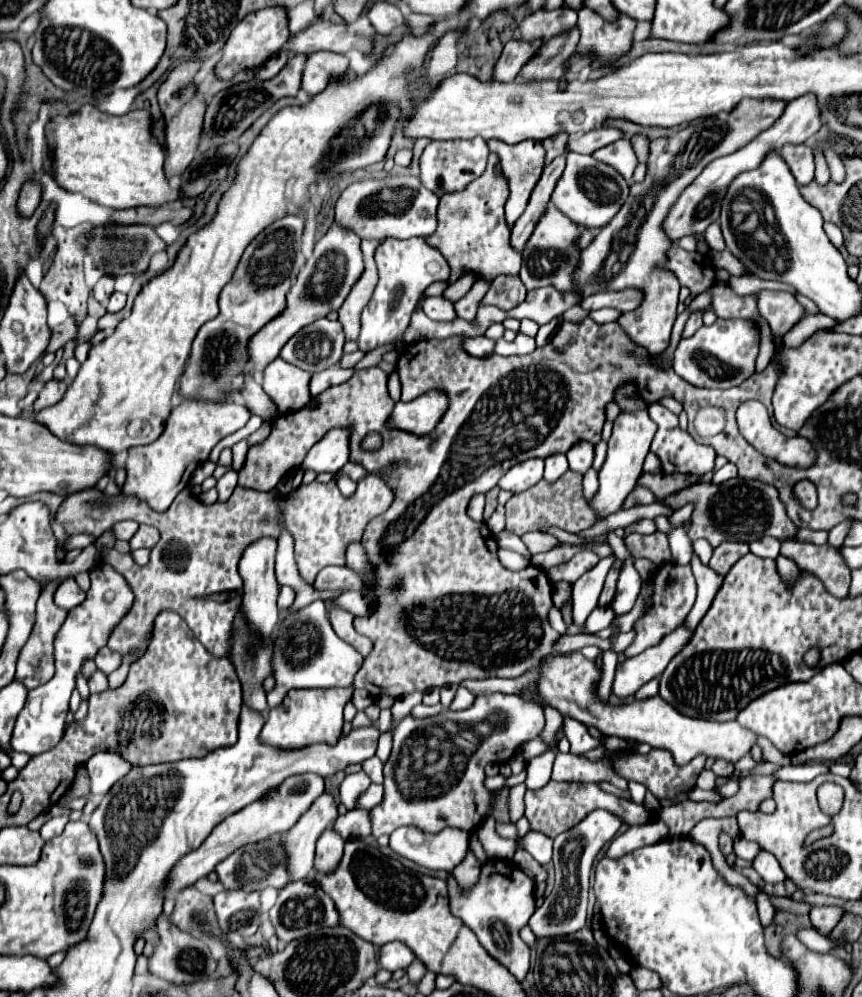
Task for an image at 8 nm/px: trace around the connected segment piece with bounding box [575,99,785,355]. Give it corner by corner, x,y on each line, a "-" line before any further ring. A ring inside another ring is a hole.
745,99
737,109
733,109
727,117
709,117
697,119
685,129
677,131
671,137
661,137
651,141
649,159
647,159
647,175
641,183
631,185
631,193
619,213
601,227
599,235
591,241
591,245
581,253
579,269
577,269
577,285
581,289
581,297
589,297
599,291
609,289
627,289
639,287
645,295
643,303
629,313
619,317
619,325
631,335
631,339
649,353
663,353
669,347
673,323
677,319
677,297
679,283
673,273
665,269
657,269
655,265
665,261
665,251
671,247
665,237
661,223
669,211
669,207
677,201
681,191
717,157
725,157
735,153
757,133
763,133
773,125
777,117
781,117
785,105
781,101
753,101
-
623,247
633,247
625,257

